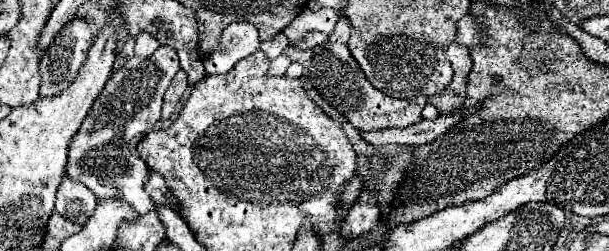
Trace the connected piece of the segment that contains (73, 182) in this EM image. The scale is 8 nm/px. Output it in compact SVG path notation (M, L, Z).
M65 173L57 189L57 201L55 201L57 213L77 225L85 225L91 213L95 211L95 205L97 197L83 183Z

